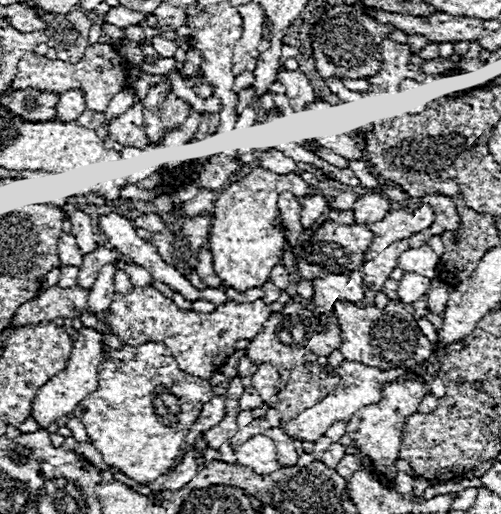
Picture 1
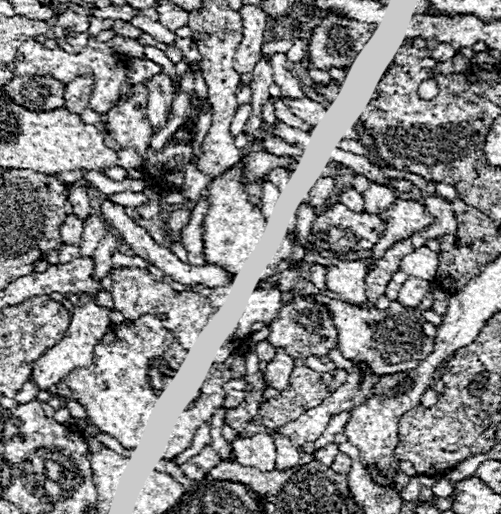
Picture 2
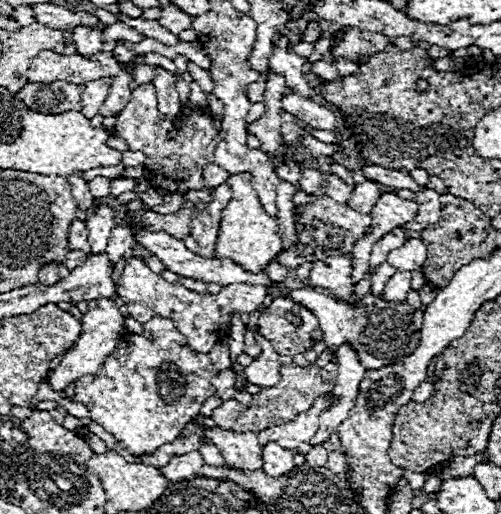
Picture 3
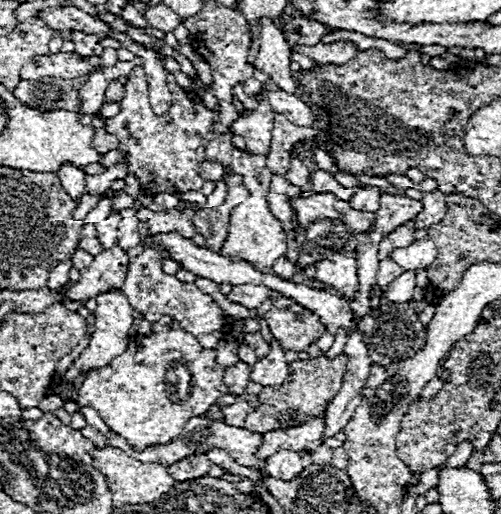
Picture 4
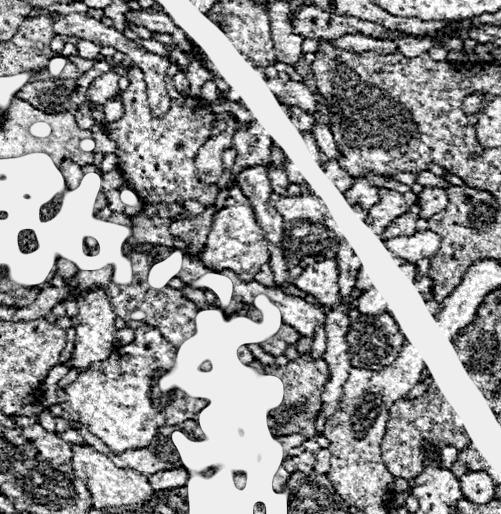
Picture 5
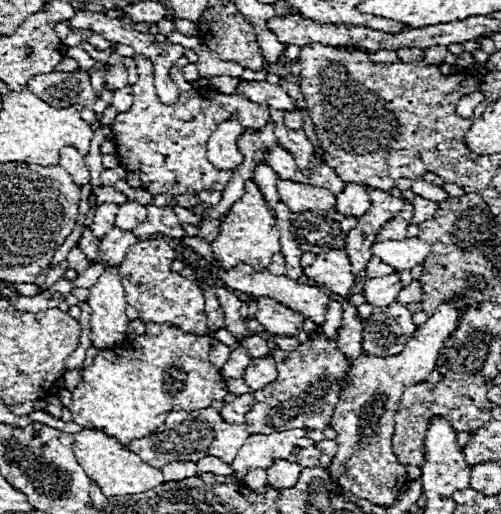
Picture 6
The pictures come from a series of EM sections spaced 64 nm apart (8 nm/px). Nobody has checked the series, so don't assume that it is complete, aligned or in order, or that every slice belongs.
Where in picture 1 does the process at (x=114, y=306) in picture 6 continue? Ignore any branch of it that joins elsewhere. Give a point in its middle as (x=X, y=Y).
(x=59, y=398)

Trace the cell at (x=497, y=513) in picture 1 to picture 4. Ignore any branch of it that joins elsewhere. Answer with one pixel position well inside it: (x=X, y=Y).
(x=464, y=495)

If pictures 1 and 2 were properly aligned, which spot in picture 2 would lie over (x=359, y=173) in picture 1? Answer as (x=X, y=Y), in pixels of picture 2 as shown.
(x=371, y=161)

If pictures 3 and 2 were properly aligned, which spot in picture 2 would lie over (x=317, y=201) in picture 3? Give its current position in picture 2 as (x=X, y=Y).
(x=325, y=203)

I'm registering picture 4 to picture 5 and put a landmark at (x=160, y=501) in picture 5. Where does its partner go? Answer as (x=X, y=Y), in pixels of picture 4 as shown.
(x=180, y=491)

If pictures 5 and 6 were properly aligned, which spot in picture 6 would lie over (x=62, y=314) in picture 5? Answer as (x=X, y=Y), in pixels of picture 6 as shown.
(x=74, y=304)

